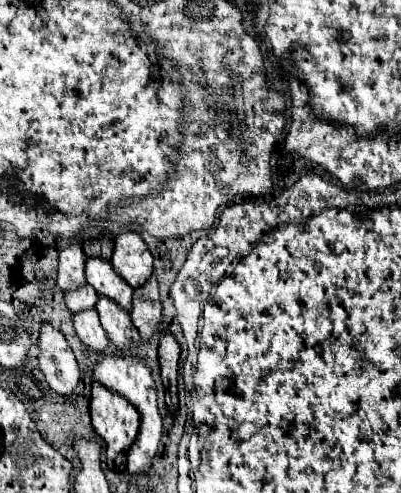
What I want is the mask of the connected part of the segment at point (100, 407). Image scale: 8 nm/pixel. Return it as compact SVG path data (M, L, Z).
M95 382L91 394L91 424L95 434L101 436L107 444L107 466L115 472L123 472L127 464L127 450L135 442L139 432L139 412L135 410L135 406L131 406L131 402Z

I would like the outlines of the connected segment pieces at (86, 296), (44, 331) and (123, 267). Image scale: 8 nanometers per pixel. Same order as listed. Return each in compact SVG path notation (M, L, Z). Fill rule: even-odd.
M85 284L85 286L79 288L79 290L65 292L65 304L67 304L67 308L69 308L73 314L79 314L79 312L83 312L83 310L95 308L95 306L97 306L97 300L99 300L99 296L97 296L97 292L95 292L89 284Z
M43 324L39 336L39 366L49 388L55 394L67 396L79 382L79 366L65 336L51 324Z
M125 232L115 238L111 266L131 288L139 288L153 274L153 256L137 232Z

